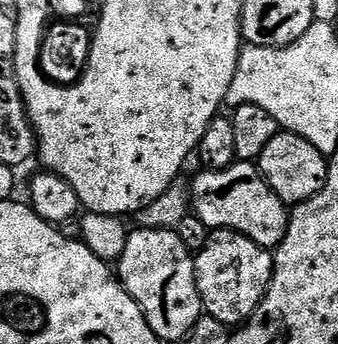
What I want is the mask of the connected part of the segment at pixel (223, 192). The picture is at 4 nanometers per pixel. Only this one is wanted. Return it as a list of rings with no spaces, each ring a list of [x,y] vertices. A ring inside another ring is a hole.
[[[237,161],[221,171],[201,170],[201,175],[190,183],[190,211],[208,229],[237,231],[259,247],[275,249],[286,237],[289,208],[276,196],[274,189],[260,174],[252,161]]]

